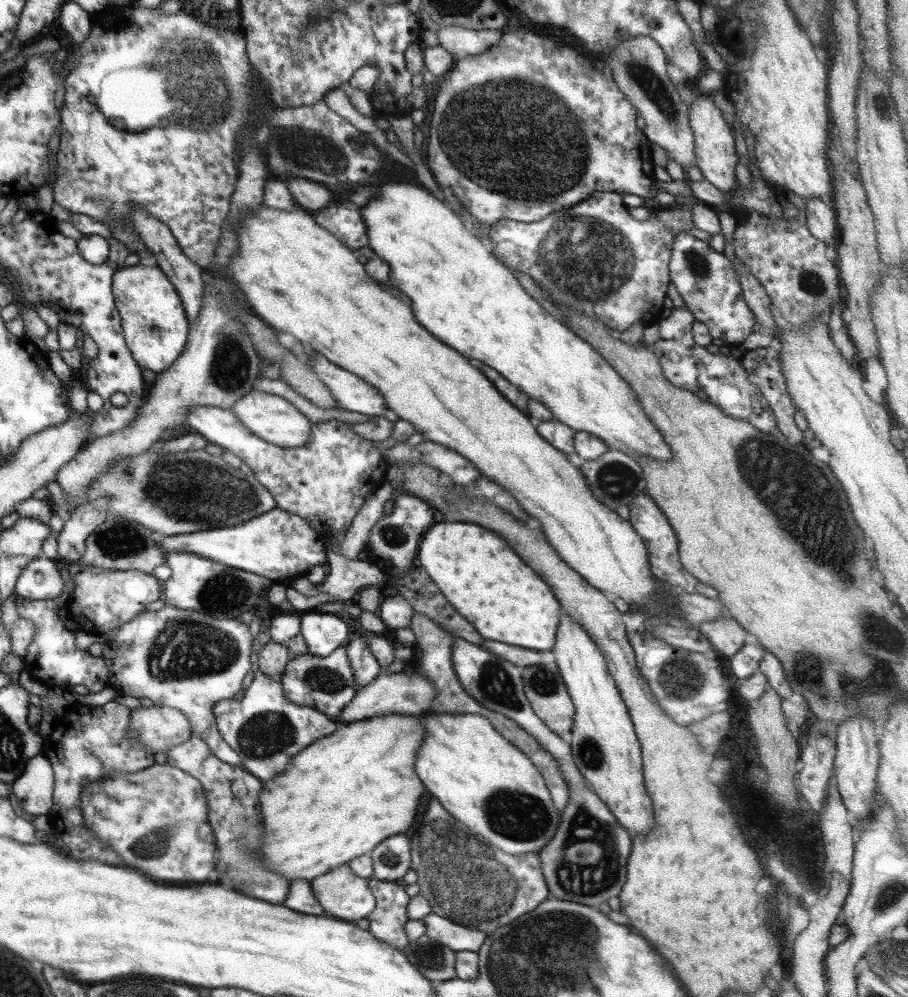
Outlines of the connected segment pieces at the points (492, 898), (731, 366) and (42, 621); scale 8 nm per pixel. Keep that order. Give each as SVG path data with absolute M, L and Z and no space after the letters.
M427 798L421 818L409 830L408 841L409 868L417 874L418 895L429 903L431 913L459 926L491 934L501 922L533 910L550 895L538 855L528 852L523 858L509 858L509 854L501 854L497 846L491 846L473 834L471 828L453 820L435 798Z
M672 307L666 318L659 318L659 338L649 347L658 358L662 375L677 388L692 392L698 399L716 406L731 418L747 421L762 433L777 432L773 413L767 401L750 382L738 359L721 353L709 353L696 346L690 330L696 320L686 307Z
M14 598L14 604L19 617L30 620L34 626L34 635L26 648L23 658L23 670L47 690L54 687L72 689L74 686L84 686L89 693L97 693L107 687L107 667L103 659L93 657L85 650L75 650L73 646L73 631L65 628L57 615L56 604L51 599L25 600Z

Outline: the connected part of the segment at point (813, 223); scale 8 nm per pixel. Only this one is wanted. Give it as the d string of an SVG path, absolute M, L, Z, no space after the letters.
M809 198L805 202L806 227L821 242L829 242L831 237L837 239L835 214L829 206L825 206L820 198Z

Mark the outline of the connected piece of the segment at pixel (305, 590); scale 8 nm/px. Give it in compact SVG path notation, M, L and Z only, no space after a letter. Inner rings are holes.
M324 541L326 550L327 574L319 585L298 577L287 586L303 596L325 593L331 600L354 600L361 588L382 587L386 577L373 562L349 560L330 550L330 541ZM329 545L329 546L328 546Z

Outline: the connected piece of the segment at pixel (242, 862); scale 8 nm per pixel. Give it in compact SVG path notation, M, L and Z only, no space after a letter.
M189 737L166 752L166 764L185 771L196 778L204 790L208 806L208 824L216 846L215 870L225 876L237 892L269 902L283 904L288 895L288 882L266 870L260 864L260 832L263 828L260 810L257 814L258 792L262 782L241 766L231 766L213 756L200 738Z

